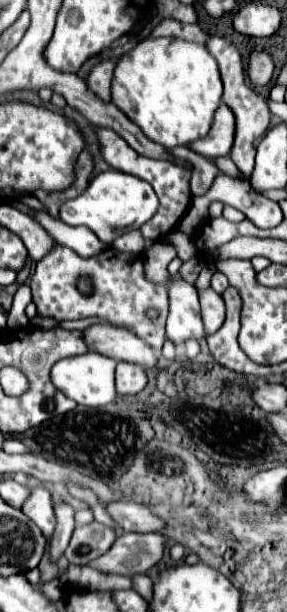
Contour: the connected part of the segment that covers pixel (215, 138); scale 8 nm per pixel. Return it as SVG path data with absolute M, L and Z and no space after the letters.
M219 106L215 110L209 134L201 140L195 140L193 144L187 144L187 148L205 158L215 158L215 156L227 156L231 144L233 144L233 114L229 114L225 106Z

